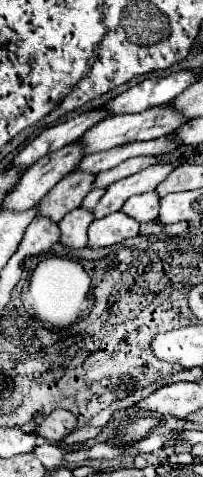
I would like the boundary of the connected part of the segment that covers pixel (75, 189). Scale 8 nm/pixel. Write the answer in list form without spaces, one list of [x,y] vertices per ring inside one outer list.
[[[75,172],[65,176],[53,186],[51,192],[45,194],[45,198],[41,198],[41,202],[37,204],[37,216],[59,222],[67,212],[75,210],[81,204],[83,196],[91,190],[93,176],[95,174],[87,172]]]

